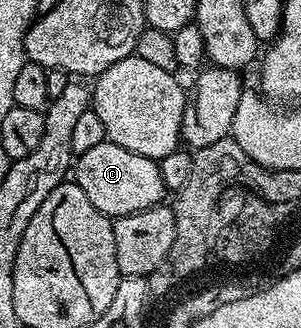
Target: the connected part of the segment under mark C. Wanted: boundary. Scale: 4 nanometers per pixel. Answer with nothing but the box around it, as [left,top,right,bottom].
[73,141,159,220]

